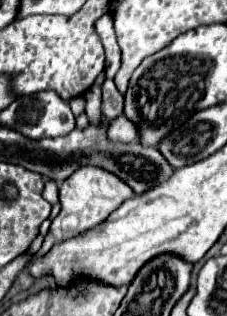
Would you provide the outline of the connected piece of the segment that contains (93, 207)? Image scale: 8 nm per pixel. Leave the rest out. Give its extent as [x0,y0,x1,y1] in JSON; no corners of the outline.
[32,168,134,262]

